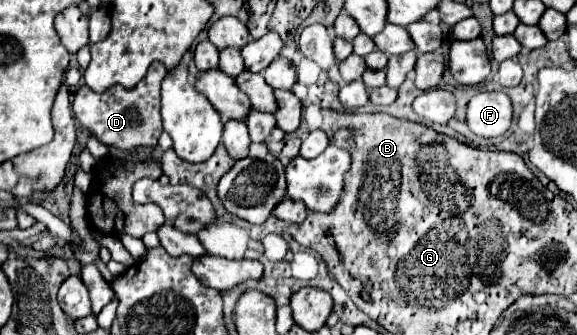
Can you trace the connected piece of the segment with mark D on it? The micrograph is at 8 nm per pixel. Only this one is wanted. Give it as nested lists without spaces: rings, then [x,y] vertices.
[[[152,63],[152,67],[148,69],[146,77],[132,89],[132,91],[126,91],[124,87],[116,85],[116,87],[110,87],[108,91],[104,93],[92,93],[88,85],[80,87],[76,97],[74,97],[74,115],[76,119],[86,127],[90,129],[102,143],[106,145],[112,145],[116,149],[126,149],[128,153],[138,149],[138,147],[156,147],[158,145],[158,137],[162,133],[162,119],[160,119],[160,83],[162,79],[166,77],[166,67],[162,63]]]

